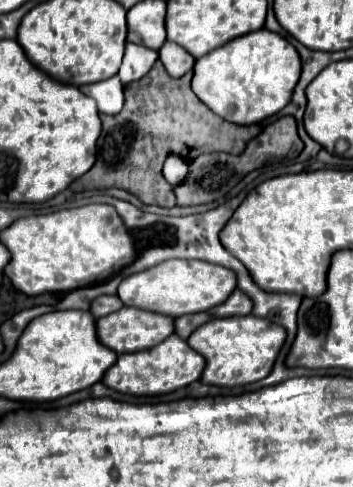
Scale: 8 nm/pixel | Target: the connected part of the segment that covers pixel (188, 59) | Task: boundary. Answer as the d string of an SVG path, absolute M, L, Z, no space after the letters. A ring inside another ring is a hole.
M165 42L159 50L159 60L163 62L165 70L173 78L181 78L185 72L189 72L195 64L195 58L175 42Z

